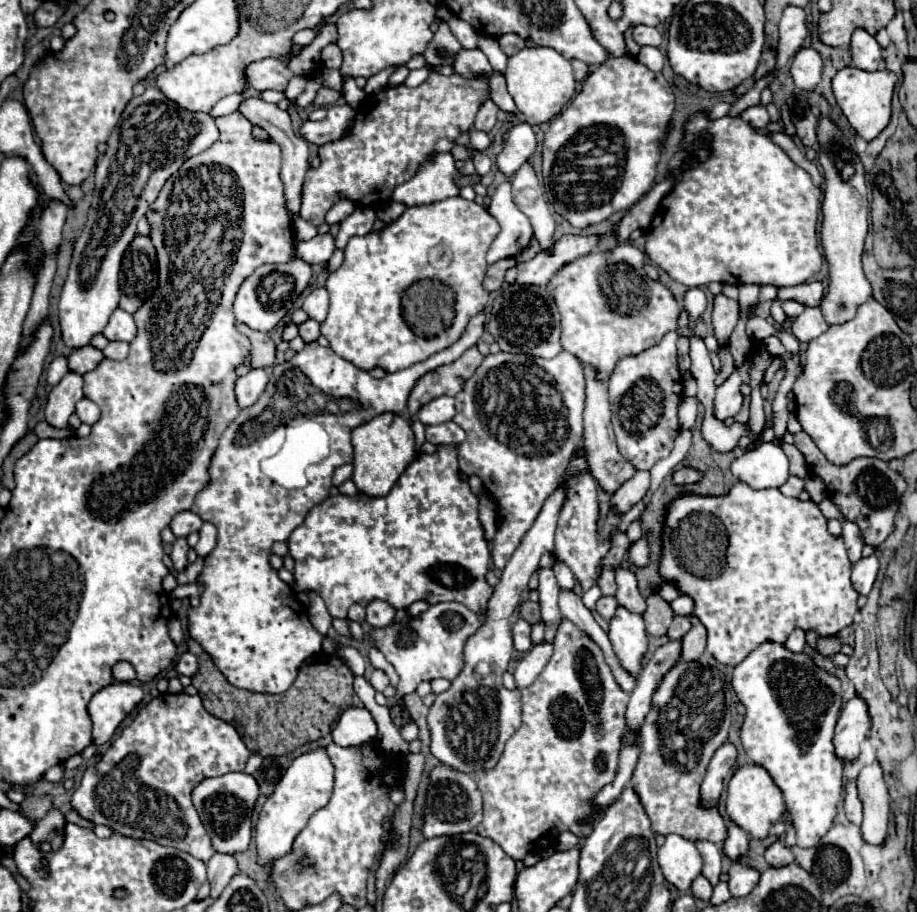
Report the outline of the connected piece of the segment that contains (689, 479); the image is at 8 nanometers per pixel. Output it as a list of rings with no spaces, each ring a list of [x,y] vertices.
[[[681,469],[673,473],[673,483],[695,483],[701,479],[701,473],[695,469]]]

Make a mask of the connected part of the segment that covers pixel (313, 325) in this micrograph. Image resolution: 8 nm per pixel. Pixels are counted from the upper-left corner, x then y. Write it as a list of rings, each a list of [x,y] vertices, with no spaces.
[[[307,319],[305,323],[301,323],[301,325],[299,325],[299,335],[305,339],[305,343],[317,341],[317,337],[321,335],[319,327],[321,327],[321,325],[319,325],[317,321],[313,321],[313,319]]]

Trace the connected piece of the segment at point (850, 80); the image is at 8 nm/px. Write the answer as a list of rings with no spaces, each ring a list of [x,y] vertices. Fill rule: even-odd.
[[[845,67],[833,77],[833,95],[837,105],[841,107],[843,115],[851,123],[851,127],[857,131],[859,137],[865,141],[873,141],[887,125],[891,119],[891,97],[895,89],[897,77],[891,71],[863,71],[857,67]]]

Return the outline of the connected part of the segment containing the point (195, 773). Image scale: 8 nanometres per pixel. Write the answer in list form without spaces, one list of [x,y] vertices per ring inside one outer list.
[[[163,693],[147,703],[101,761],[85,771],[71,805],[93,825],[107,825],[125,837],[151,839],[207,861],[215,851],[193,807],[193,787],[207,777],[243,771],[249,755],[237,729],[207,713],[199,695]]]

